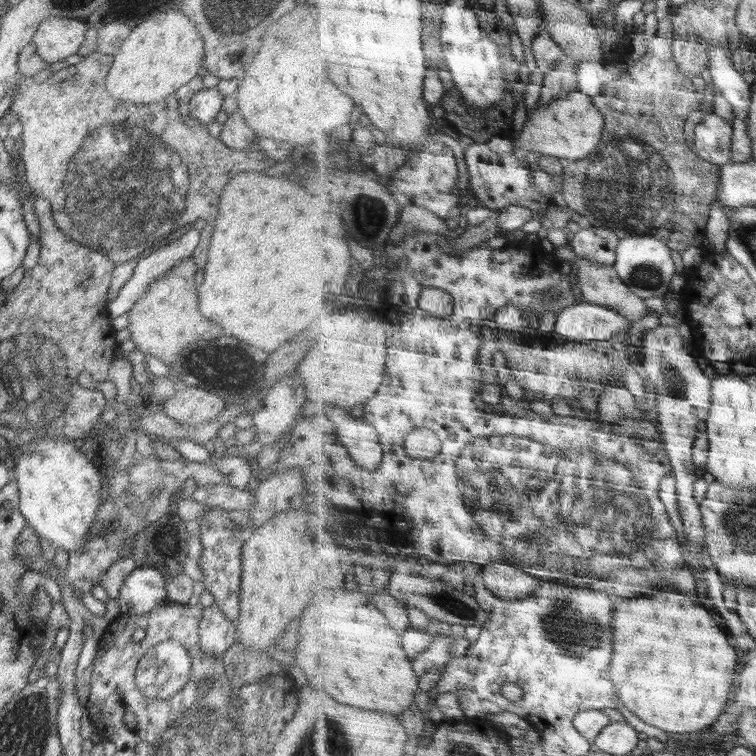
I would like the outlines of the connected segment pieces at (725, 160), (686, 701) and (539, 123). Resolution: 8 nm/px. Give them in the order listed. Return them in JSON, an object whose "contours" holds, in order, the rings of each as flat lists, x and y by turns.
{"contours":[[[712,113,696,124,693,142,687,145,703,159,722,167,733,163,732,142,734,142,733,124,726,118]],[[666,588,652,596,618,600,618,610,614,614,614,638,612,676,618,684,618,694,626,702,624,706,634,710,648,724,668,733,698,732,718,722,718,718,726,712,730,702,728,696,737,683,734,676,738,677,738,668,743,663,742,654,735,644,730,644,728,638,731,636,726,636,726,632,718,628,714,616,686,594]],[[576,90,564,93,546,108,536,106,529,119,522,120,523,128,516,138,515,155,527,165,528,151,566,158,571,162,588,158,603,141,608,123,594,101,593,96]]]}

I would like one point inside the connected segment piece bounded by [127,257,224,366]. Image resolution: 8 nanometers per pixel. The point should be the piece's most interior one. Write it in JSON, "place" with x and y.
{"place":[166,317]}

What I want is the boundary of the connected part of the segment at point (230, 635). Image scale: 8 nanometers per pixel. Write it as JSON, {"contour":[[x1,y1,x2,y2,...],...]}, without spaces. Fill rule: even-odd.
{"contour":[[216,605,203,608,203,617,199,622,201,652,222,657,237,641,237,632,236,622,232,622]]}

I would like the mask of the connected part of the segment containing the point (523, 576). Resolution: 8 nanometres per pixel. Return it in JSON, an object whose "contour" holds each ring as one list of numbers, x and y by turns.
{"contour":[[490,564,480,571,480,575,488,590,498,597,510,600,530,598,542,584,540,578,518,570,512,564]]}

